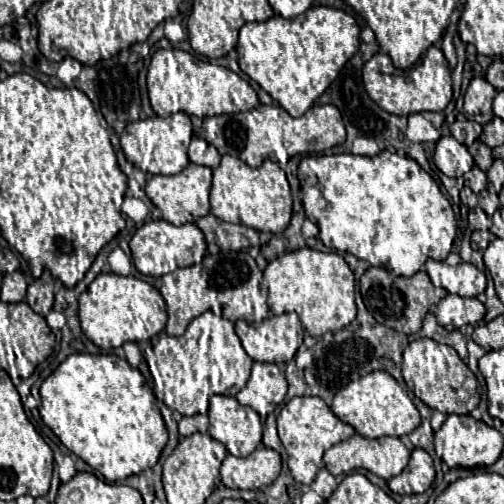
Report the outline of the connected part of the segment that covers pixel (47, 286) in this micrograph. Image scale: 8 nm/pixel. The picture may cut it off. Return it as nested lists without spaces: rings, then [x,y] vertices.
[[[44,270],[44,274],[28,286],[26,302],[30,304],[30,308],[34,312],[38,312],[42,316],[46,316],[52,310],[52,304],[54,304],[54,278],[48,270]]]

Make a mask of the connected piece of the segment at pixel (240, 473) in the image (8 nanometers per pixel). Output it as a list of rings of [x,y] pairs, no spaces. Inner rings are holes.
[[[260,446],[246,458],[228,454],[222,462],[220,478],[228,488],[260,490],[278,478],[280,468],[280,454],[272,448]]]

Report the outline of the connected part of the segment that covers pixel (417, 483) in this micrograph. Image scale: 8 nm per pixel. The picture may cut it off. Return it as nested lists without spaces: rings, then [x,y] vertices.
[[[414,448],[408,466],[402,474],[388,480],[388,486],[394,494],[420,494],[430,488],[434,482],[434,464],[426,450]]]

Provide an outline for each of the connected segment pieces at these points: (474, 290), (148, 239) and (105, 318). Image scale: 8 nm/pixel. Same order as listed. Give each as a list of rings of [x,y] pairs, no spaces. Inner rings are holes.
[[[428,260],[424,264],[434,286],[444,288],[458,296],[478,296],[486,288],[486,276],[474,264],[460,262],[458,266],[448,266],[446,262]]]
[[[148,220],[134,232],[130,240],[130,250],[132,250],[132,260],[138,272],[146,276],[164,276],[172,272],[174,268],[202,262],[206,254],[206,240],[204,240],[202,230],[194,222],[174,226],[166,220]]]
[[[112,272],[98,274],[86,292],[78,298],[80,322],[84,334],[102,350],[116,350],[124,342],[150,340],[166,326],[166,302],[162,294],[148,282],[134,276]]]

